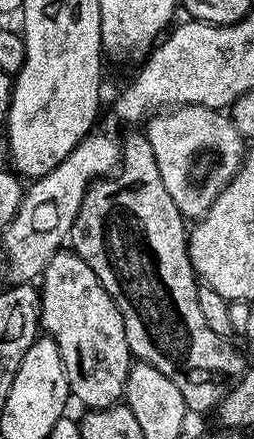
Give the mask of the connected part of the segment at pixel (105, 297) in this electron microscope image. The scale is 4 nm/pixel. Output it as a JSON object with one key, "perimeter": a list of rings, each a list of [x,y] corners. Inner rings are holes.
{"perimeter":[[[61,249],[45,265],[39,287],[39,322],[57,349],[61,349],[61,361],[65,365],[72,396],[76,400],[79,398],[84,408],[114,407],[124,398],[123,390],[133,362],[129,341],[125,337],[125,321],[97,273],[93,273],[74,250]]]}

